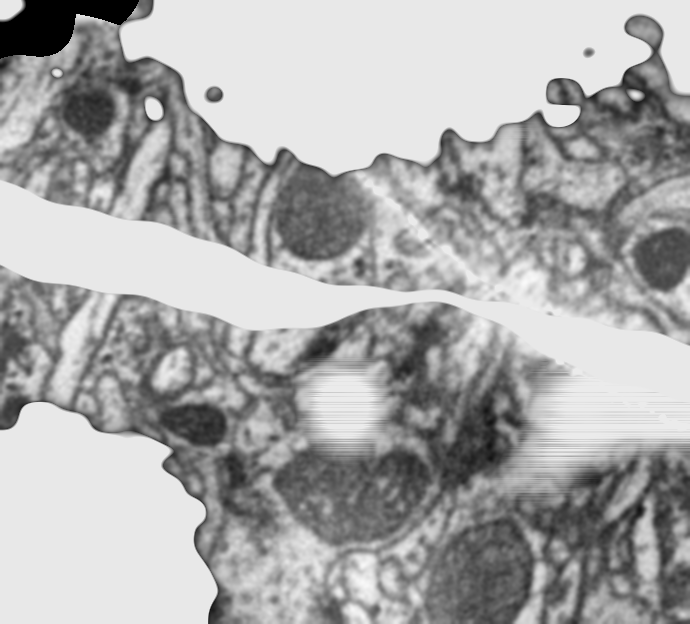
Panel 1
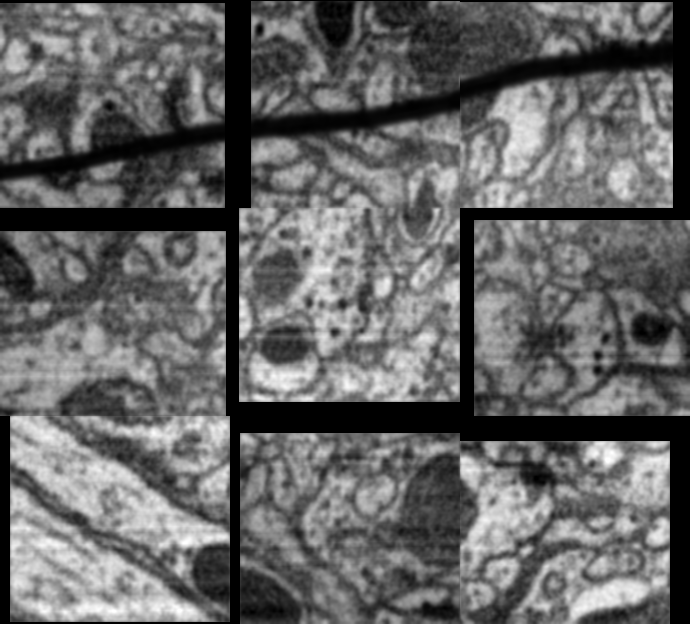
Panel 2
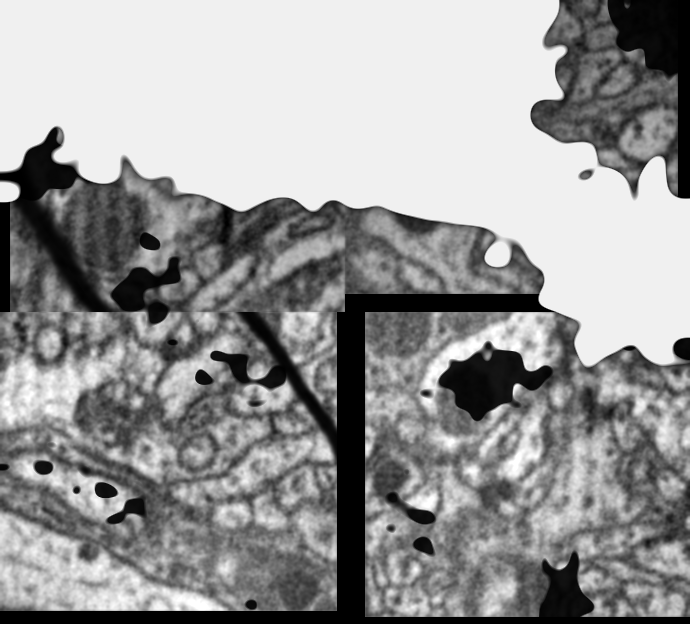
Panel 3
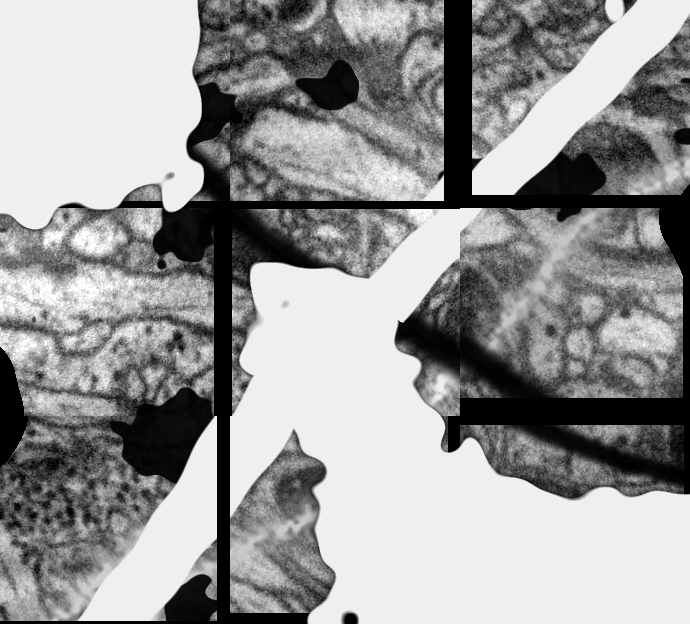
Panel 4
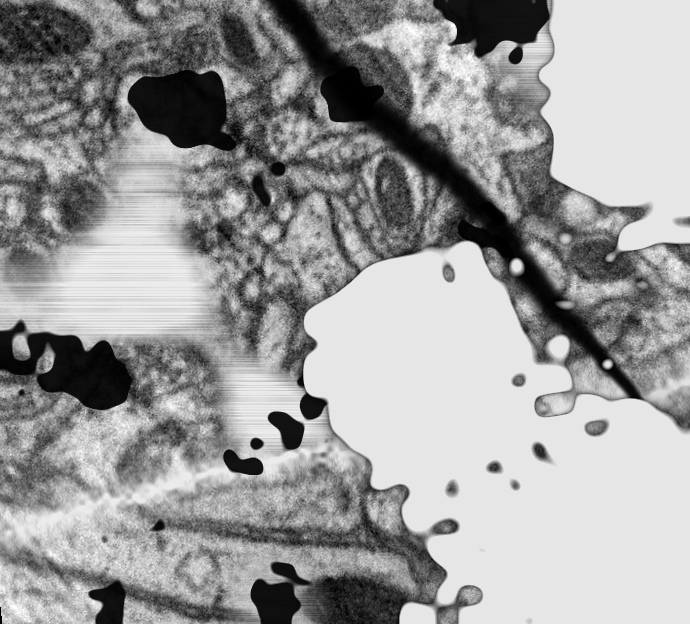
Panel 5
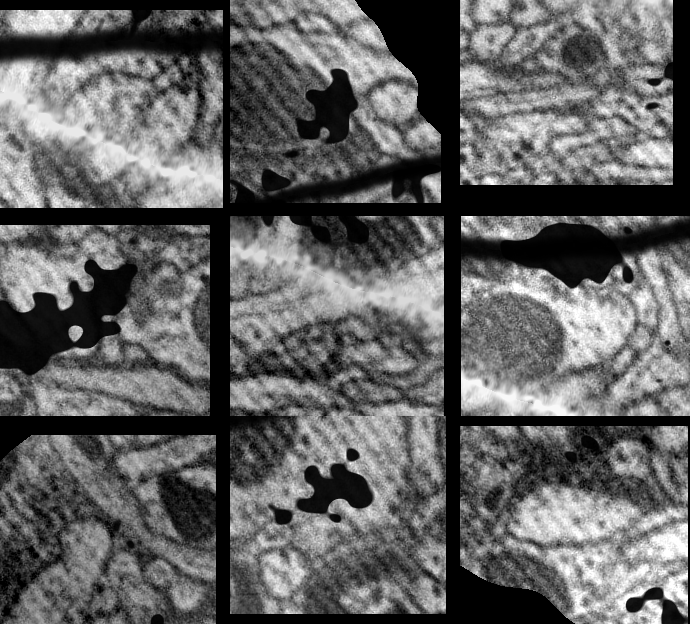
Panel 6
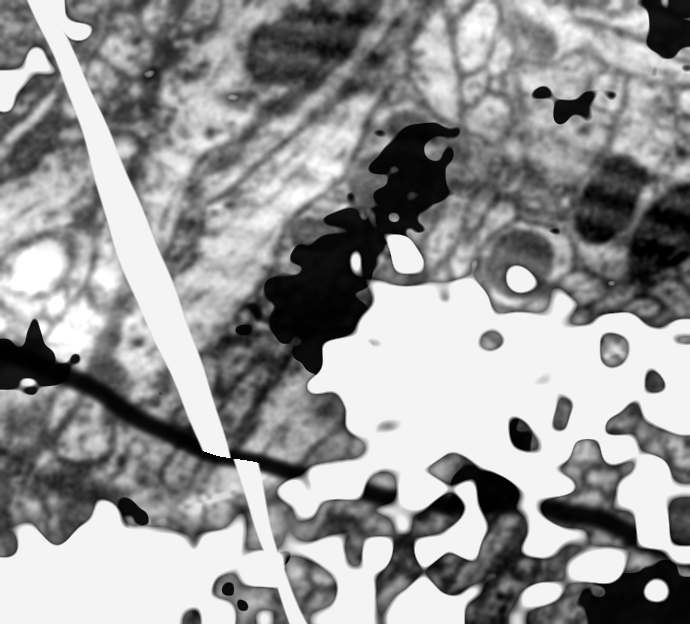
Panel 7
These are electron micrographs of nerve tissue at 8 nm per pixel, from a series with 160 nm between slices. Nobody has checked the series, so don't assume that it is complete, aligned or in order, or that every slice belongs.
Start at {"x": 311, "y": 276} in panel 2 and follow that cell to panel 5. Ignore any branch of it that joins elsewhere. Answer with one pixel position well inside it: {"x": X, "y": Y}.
{"x": 307, "y": 261}

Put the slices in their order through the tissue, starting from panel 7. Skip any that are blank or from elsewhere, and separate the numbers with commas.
7, 4, 6, 1, 3, 2, 5

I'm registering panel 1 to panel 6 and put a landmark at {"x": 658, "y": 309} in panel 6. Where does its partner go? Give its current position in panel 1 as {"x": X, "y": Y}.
{"x": 283, "y": 405}

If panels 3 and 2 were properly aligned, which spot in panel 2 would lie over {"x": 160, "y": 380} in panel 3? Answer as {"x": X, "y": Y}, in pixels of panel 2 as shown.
{"x": 141, "y": 387}

